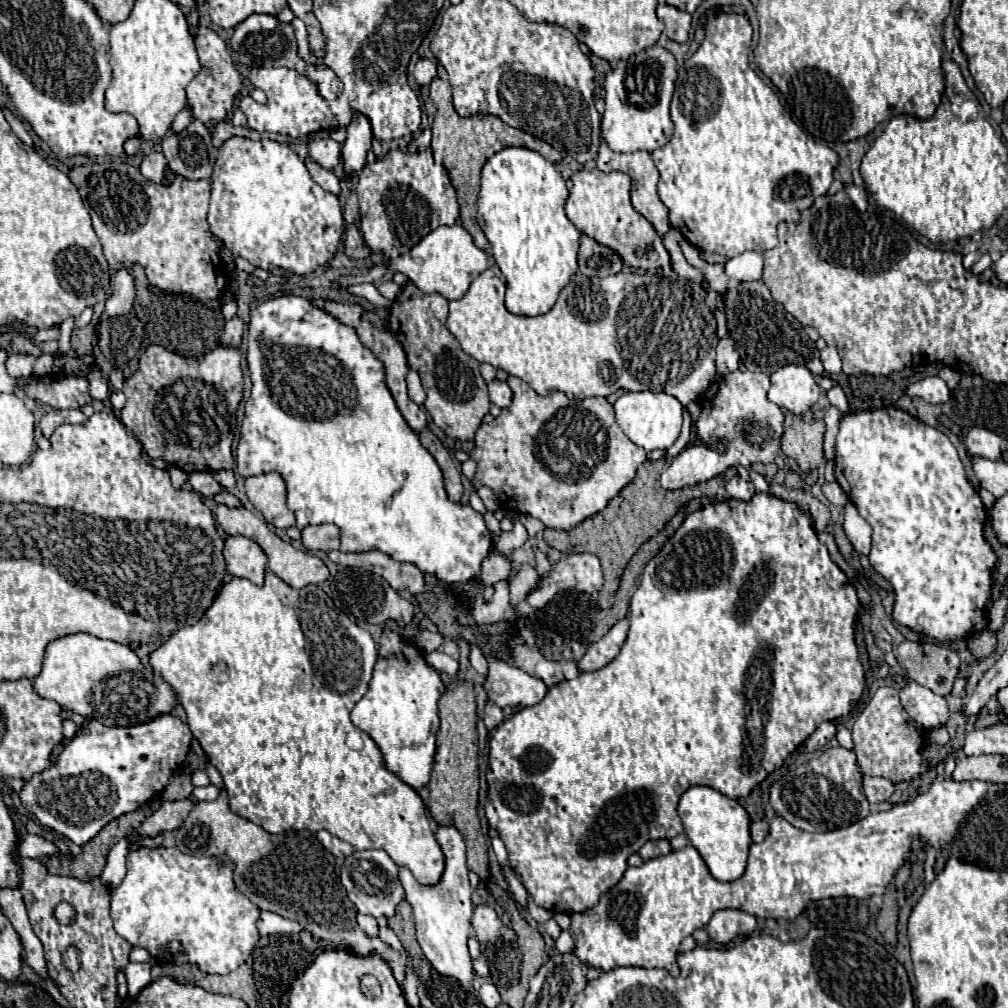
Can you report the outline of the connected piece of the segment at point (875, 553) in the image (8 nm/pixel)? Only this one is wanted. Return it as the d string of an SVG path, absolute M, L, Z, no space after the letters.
M897 407L847 413L841 417L835 443L835 477L873 529L869 561L893 585L893 619L941 643L981 633L989 623L987 607L997 555L983 535L987 515L981 497L965 479L963 465L947 435Z

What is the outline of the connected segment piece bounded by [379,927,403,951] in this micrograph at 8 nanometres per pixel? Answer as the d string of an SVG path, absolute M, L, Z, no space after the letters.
M379 927L379 937L387 943L387 945L391 945L393 949L397 949L397 951L403 951L403 947L401 947L401 941L397 939L397 935L389 929L389 927Z

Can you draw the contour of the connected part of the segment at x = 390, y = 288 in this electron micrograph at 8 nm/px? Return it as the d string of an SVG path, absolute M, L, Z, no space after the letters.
M383 281L383 283L377 287L377 291L379 291L385 299L393 301L393 299L397 297L397 293L401 291L401 287L399 287L397 283L393 283L393 281Z

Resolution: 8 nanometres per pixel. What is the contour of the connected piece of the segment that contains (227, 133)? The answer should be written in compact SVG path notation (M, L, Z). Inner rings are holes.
M221 121L221 123L217 123L217 125L215 125L215 133L213 133L213 145L219 149L219 147L221 147L221 145L223 145L223 143L229 139L229 137L235 137L235 135L241 135L241 137L249 137L249 139L254 141L260 140L263 137L269 137L270 139L279 143L292 142L290 137L284 137L284 135L257 133L257 131L249 129L249 127L235 126L231 125L229 121Z

